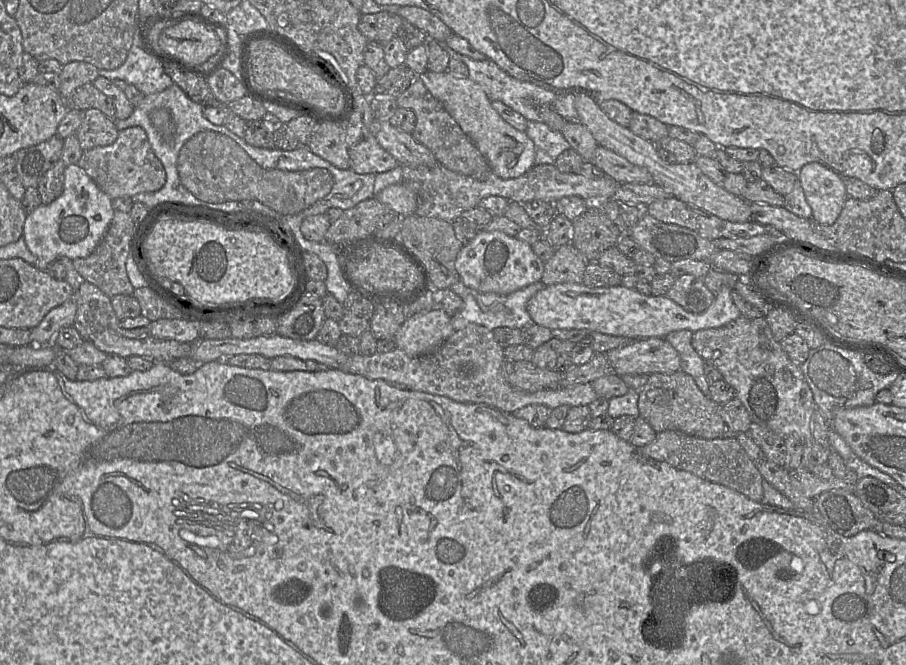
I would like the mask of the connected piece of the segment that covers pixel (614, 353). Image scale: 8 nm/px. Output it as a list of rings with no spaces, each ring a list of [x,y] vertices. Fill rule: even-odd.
[[[644,338],[605,353],[613,373],[624,375],[673,374],[680,370],[680,357],[665,338]]]

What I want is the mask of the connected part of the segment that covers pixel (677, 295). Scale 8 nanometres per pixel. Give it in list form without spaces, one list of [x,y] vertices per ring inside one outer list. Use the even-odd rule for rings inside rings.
[[[692,274],[678,276],[666,296],[691,313],[702,313],[714,302],[716,295]]]

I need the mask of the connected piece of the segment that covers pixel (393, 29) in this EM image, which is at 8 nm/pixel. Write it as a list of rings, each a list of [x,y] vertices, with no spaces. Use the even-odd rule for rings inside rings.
[[[380,11],[373,14],[361,14],[359,31],[370,41],[385,45],[396,37],[405,20],[397,13]]]

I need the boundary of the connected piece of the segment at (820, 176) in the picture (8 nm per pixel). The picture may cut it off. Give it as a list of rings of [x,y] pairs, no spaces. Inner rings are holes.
[[[819,162],[804,165],[797,174],[812,209],[812,220],[826,226],[834,224],[848,198],[844,178]]]

